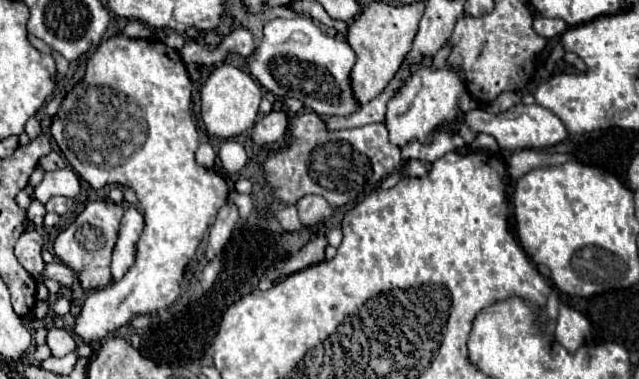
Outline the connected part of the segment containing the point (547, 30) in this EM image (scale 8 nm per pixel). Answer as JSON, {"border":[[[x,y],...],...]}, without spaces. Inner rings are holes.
{"border":[[[544,16],[534,18],[534,30],[536,30],[536,34],[540,34],[546,40],[558,38],[566,28],[568,28],[566,22],[558,20],[558,18],[544,18]]]}

